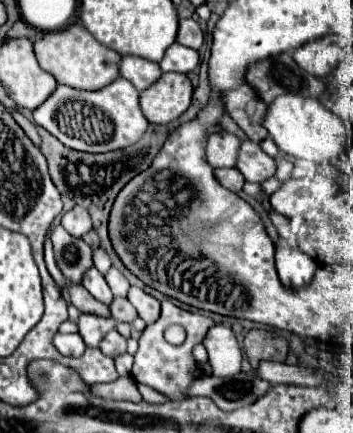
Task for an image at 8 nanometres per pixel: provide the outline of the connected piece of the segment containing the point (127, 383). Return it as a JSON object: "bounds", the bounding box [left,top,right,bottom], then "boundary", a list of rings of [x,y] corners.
{"bounds":[92,377,142,403],"boundary":[[[120,377],[118,381],[112,383],[102,383],[102,385],[92,385],[92,391],[100,397],[106,399],[118,399],[118,401],[132,401],[138,403],[142,401],[142,395],[138,393],[136,383],[130,377]]]}

